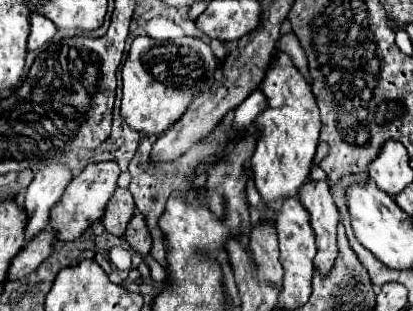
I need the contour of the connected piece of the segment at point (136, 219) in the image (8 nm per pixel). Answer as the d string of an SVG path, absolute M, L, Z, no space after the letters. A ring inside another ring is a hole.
M136 213L132 217L132 221L126 227L126 241L130 243L130 247L142 255L148 255L152 249L152 237L148 233L146 227L146 217L142 213Z

